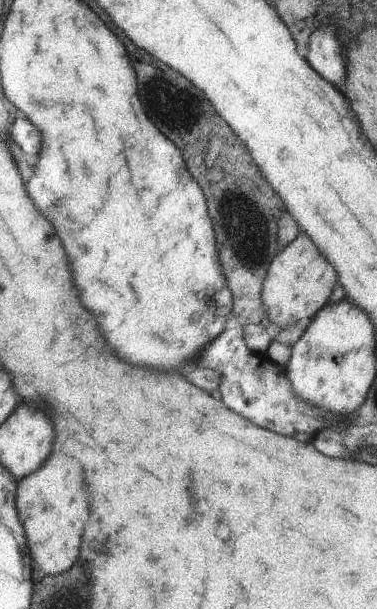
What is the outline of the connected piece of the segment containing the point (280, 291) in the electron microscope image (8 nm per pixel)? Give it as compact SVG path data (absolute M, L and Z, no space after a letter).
M299 232L268 264L261 289L261 300L267 315L265 324L273 333L302 317L312 317L329 301L336 282L334 268L323 258L312 240L305 233Z

